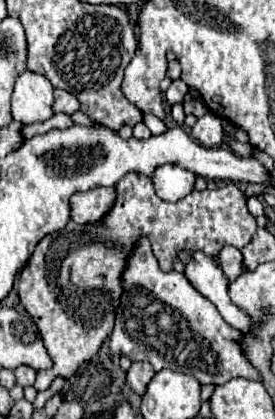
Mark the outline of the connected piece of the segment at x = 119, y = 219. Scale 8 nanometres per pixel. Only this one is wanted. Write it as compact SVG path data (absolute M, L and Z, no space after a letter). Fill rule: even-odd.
M126 173L116 185L116 205L102 225L76 225L68 221L62 231L46 235L34 249L28 265L20 273L18 295L24 309L40 329L52 367L38 371L34 387L44 391L56 377L68 379L76 369L92 359L114 327L118 297L122 295L122 269L138 237L146 235L162 269L170 271L178 249L200 249L214 257L222 245L242 249L256 231L256 219L246 209L246 197L236 185L220 189L192 191L176 203L162 201L154 193L152 179L142 173Z

